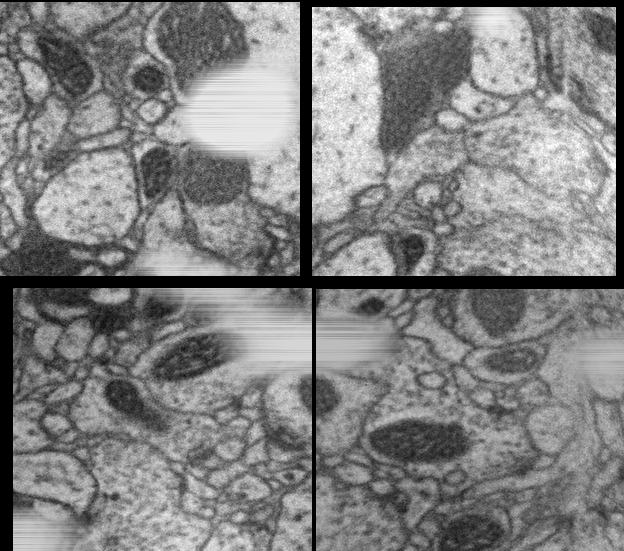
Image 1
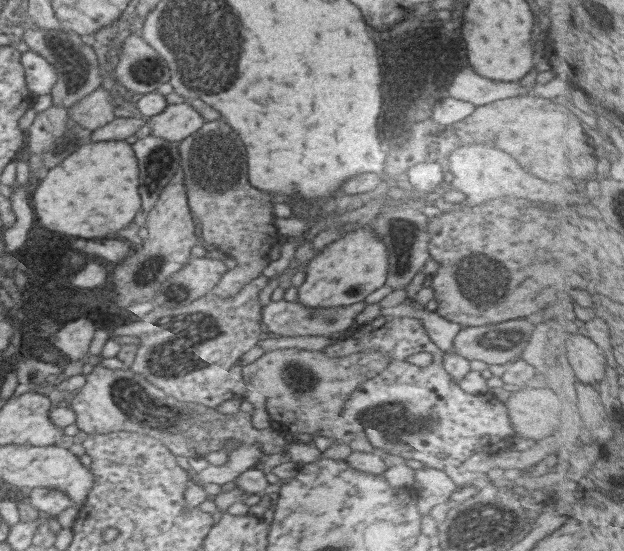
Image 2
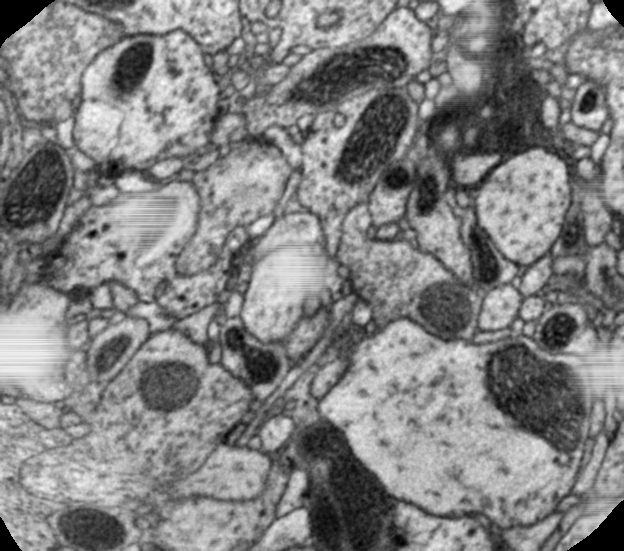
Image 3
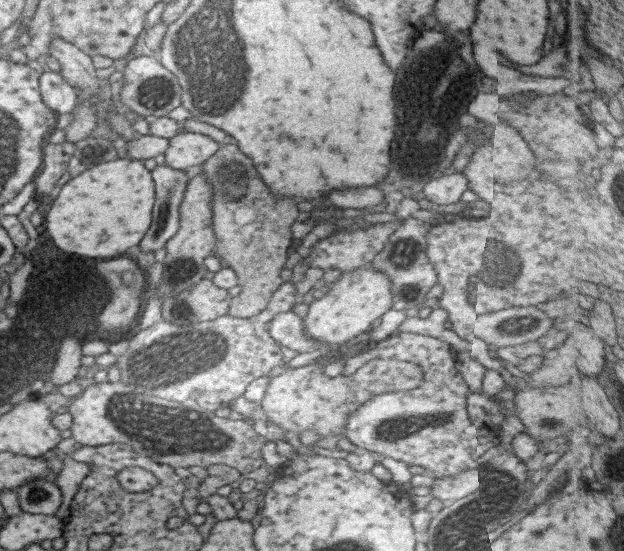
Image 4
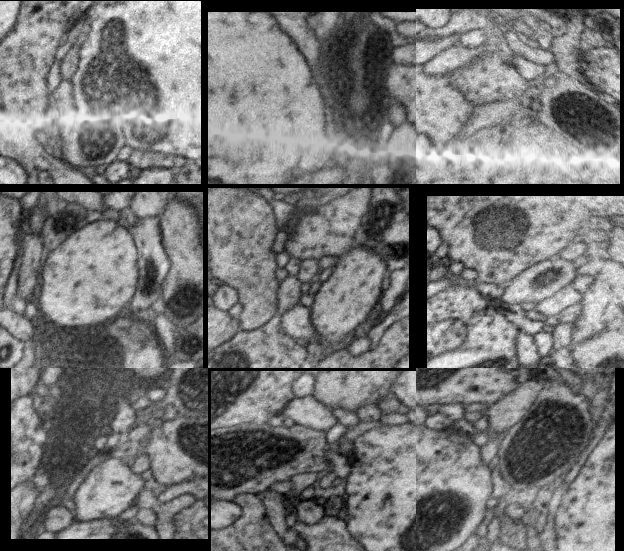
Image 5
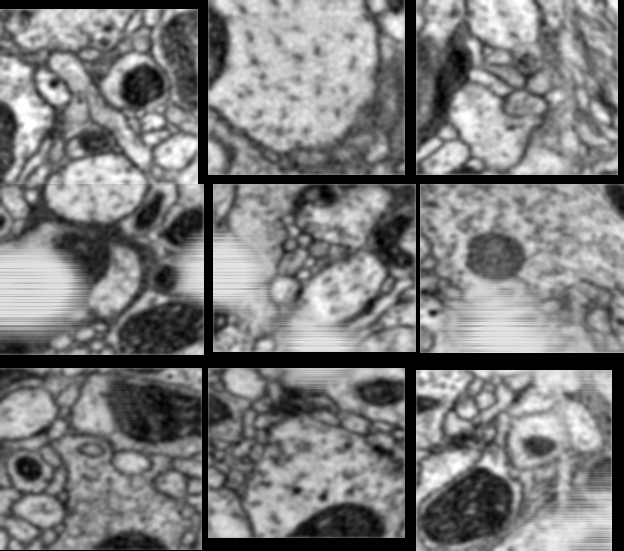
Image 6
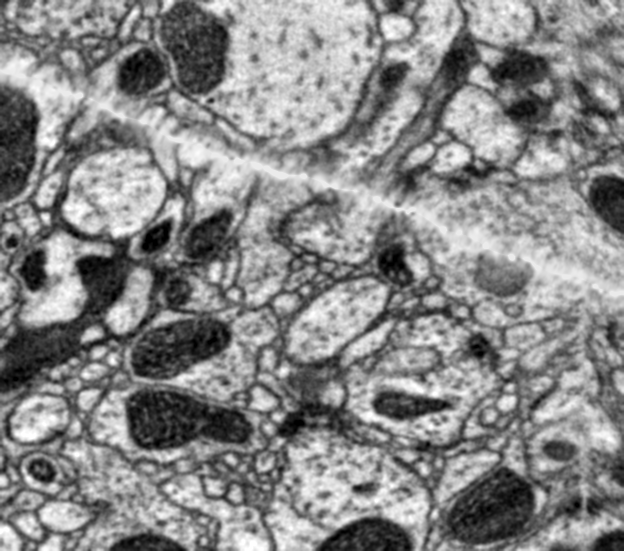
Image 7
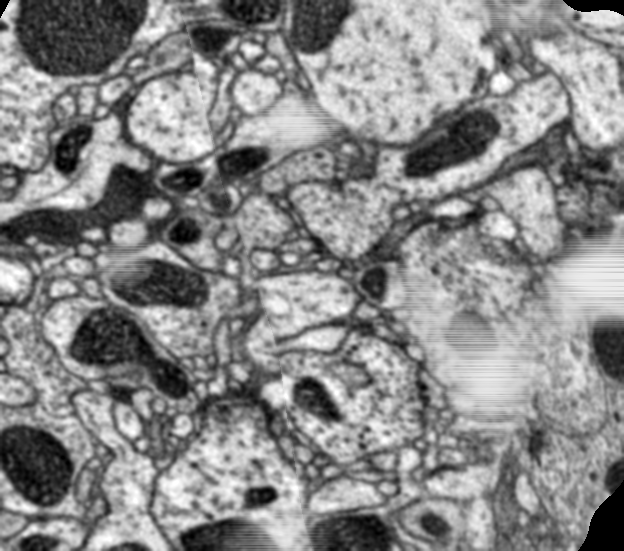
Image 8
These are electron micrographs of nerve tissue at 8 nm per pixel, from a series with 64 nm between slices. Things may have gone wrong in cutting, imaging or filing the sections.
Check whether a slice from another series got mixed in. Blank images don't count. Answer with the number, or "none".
none

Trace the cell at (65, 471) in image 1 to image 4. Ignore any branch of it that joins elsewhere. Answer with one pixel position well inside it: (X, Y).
(5, 470)

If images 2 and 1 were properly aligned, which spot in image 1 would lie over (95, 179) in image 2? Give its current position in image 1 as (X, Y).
(95, 187)

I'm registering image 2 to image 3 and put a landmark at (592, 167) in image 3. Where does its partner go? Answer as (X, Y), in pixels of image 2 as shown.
(15, 176)

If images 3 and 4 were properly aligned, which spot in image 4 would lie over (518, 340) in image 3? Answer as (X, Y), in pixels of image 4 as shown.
(194, 110)

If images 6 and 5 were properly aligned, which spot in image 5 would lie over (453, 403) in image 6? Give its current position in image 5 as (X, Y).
(517, 355)

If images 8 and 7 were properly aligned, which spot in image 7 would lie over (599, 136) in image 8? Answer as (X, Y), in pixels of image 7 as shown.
(503, 25)

